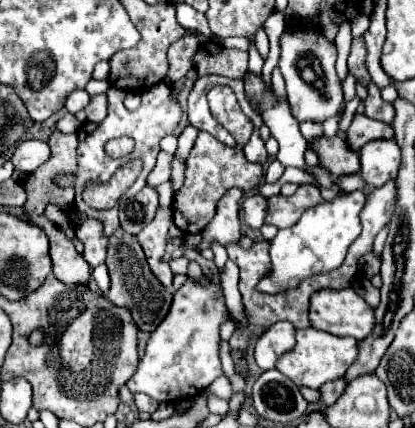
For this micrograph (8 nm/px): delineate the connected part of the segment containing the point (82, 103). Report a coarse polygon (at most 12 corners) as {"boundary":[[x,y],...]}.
{"boundary":[[85,90],[69,94],[65,108],[75,114],[89,104]]}

